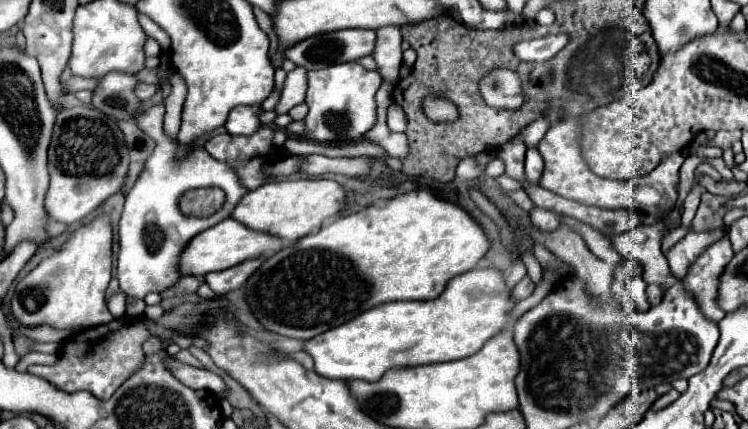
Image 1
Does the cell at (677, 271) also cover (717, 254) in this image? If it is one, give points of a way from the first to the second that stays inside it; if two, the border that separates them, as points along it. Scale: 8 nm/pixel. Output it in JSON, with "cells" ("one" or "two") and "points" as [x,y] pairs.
{"cells":"two","points":[[683,280],[687,277],[690,267],[698,260],[698,257],[701,257],[714,243],[717,243],[718,241],[725,239],[726,237]]}

